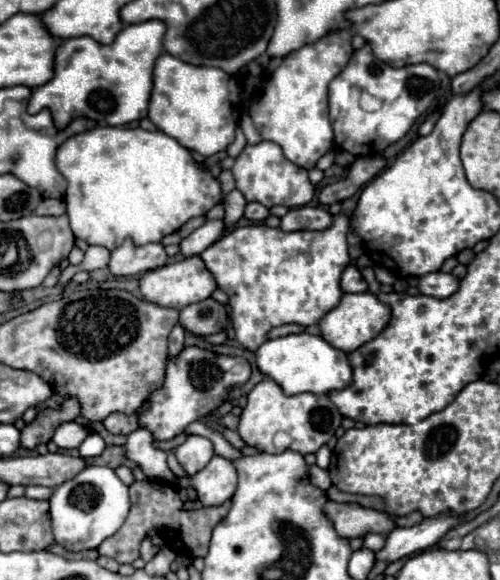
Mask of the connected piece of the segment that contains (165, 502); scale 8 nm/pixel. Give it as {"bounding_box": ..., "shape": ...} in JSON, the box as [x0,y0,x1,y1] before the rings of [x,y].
{"bounding_box":[97,480,231,564],"shape":[[[135,480],[129,486],[129,494],[131,494],[131,510],[129,510],[125,524],[97,548],[99,554],[109,556],[109,558],[117,560],[119,564],[133,564],[139,558],[139,546],[141,546],[143,538],[147,538],[147,534],[155,528],[163,528],[165,542],[173,550],[187,554],[189,558],[203,558],[209,550],[209,540],[211,540],[213,528],[227,516],[227,512],[231,508],[231,500],[229,500],[221,506],[185,510],[177,490],[171,484],[157,482],[157,480],[141,480],[141,482]]]}

